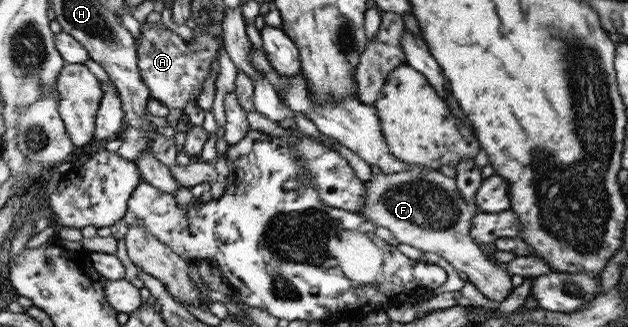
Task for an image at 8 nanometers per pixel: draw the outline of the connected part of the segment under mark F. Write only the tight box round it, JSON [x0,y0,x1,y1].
[359,170,513,304]

